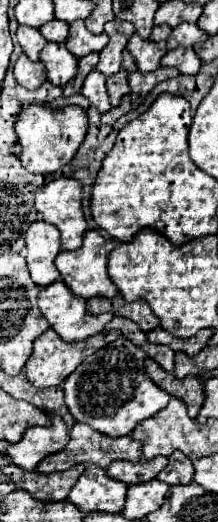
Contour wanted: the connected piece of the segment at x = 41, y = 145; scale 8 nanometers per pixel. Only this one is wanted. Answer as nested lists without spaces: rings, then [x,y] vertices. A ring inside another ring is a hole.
[[[32,104],[24,108],[16,120],[18,144],[22,146],[22,154],[20,154],[22,166],[28,172],[36,172],[36,174],[56,172],[74,158],[76,150],[80,148],[86,136],[86,130],[88,130],[88,118],[84,110],[80,110],[80,106],[66,106],[62,110],[52,110],[40,104]]]

